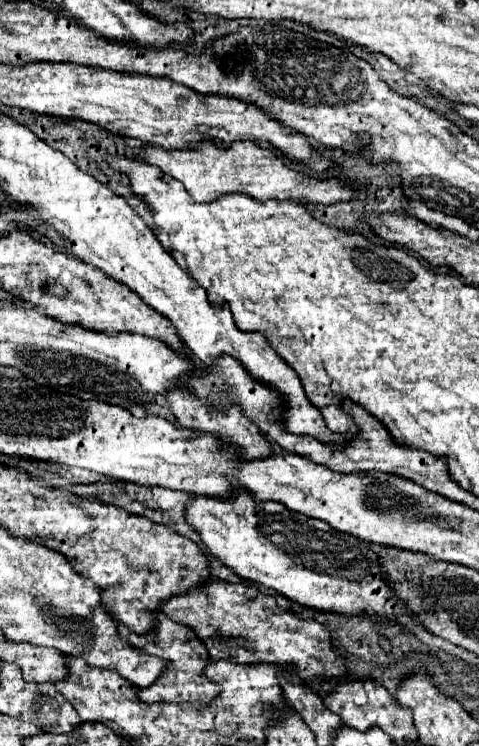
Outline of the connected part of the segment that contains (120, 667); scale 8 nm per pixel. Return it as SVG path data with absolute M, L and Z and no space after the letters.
M149 656L147 660L123 660L125 664L113 664L111 668L117 670L123 678L127 678L129 682L133 682L133 686L137 688L145 688L149 686L157 674L161 674L163 666L161 662L149 662Z

